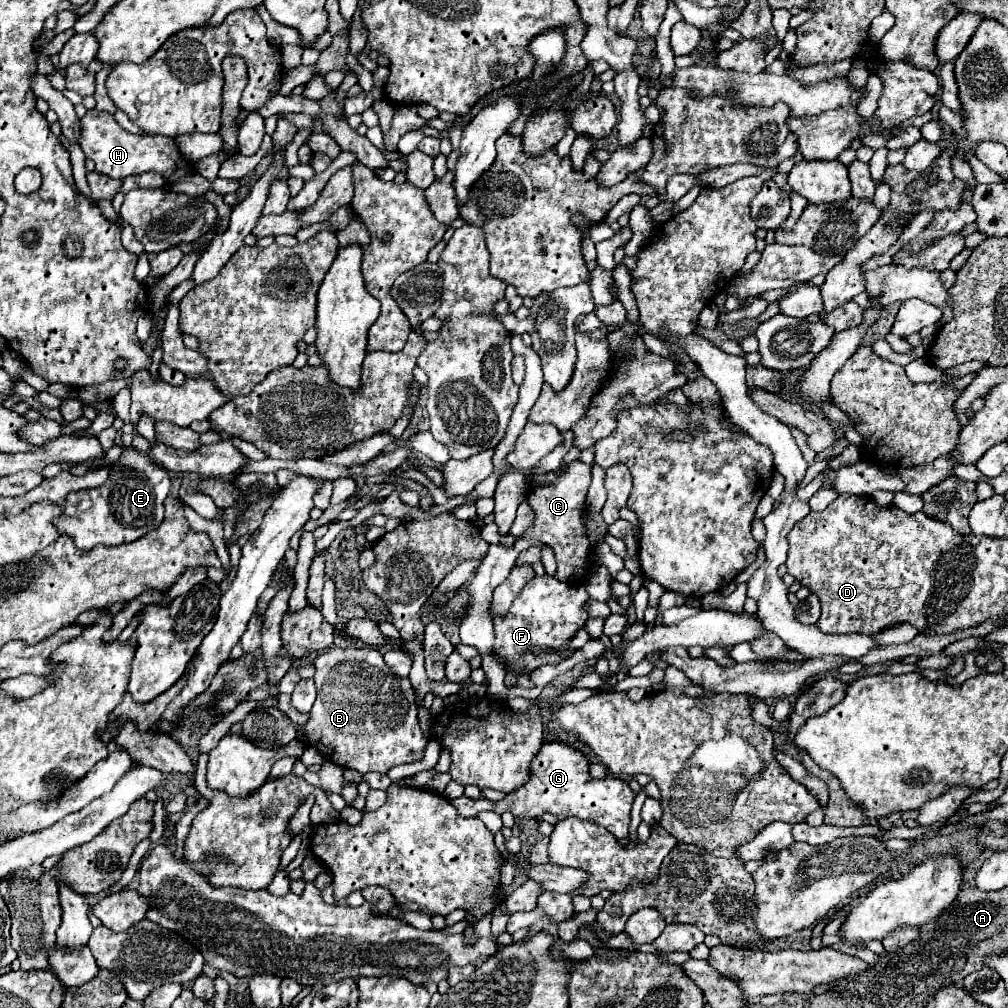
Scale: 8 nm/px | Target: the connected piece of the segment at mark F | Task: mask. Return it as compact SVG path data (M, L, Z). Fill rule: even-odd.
M534 576L516 596L516 602L512 602L512 608L506 612L506 616L492 614L494 622L494 656L508 666L506 674L506 688L514 688L518 678L530 676L536 668L544 664L560 664L568 656L574 654L574 648L570 646L570 640L574 634L586 624L586 600L588 592L582 584L568 584L560 582L554 576Z

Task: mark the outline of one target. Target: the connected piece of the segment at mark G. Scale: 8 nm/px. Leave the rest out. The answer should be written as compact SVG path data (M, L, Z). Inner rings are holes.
M544 740L540 752L532 760L530 780L524 786L520 786L516 792L506 794L498 802L484 800L484 798L472 800L472 798L460 796L452 800L452 804L460 816L478 816L484 810L492 810L496 814L512 812L516 818L524 818L524 820L540 820L544 812L554 814L558 820L576 816L580 820L590 820L594 824L604 826L610 834L614 834L614 838L620 840L628 836L630 806L634 802L634 796L636 794L630 790L630 786L620 778L608 778L608 776L602 780L592 778L590 762L580 750L560 740Z

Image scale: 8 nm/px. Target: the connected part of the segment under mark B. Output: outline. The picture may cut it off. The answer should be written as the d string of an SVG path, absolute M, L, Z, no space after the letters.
M332 646L324 654L314 658L314 684L318 690L316 702L310 710L310 720L306 726L306 740L314 748L318 748L324 758L332 760L342 768L352 768L360 774L380 772L386 774L392 766L408 764L414 760L422 760L426 738L422 734L416 710L416 694L408 678L400 678L390 672L384 664L380 650L376 648L340 648Z

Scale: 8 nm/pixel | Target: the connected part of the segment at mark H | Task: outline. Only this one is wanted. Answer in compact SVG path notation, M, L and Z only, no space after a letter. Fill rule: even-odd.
M88 110L86 116L80 120L80 124L80 146L86 158L90 158L96 164L96 172L100 174L122 180L132 174L158 172L170 178L172 182L190 174L190 164L182 158L176 140L168 136L134 136L124 128L120 128L108 112L98 112L98 110ZM178 162L180 162L180 172L178 172Z

